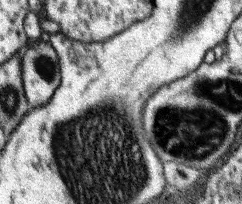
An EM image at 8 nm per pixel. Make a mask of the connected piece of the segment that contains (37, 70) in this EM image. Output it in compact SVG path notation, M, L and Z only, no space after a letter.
M44 41L27 46L21 56L21 68L25 96L31 109L48 103L61 84L56 50Z

